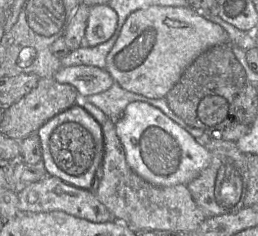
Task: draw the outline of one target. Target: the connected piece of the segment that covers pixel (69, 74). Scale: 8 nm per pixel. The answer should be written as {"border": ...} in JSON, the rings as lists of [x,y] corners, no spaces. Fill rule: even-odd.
{"border":[[[88,65],[60,67],[53,78],[59,83],[74,86],[80,96],[104,92],[114,84],[107,70]]]}

